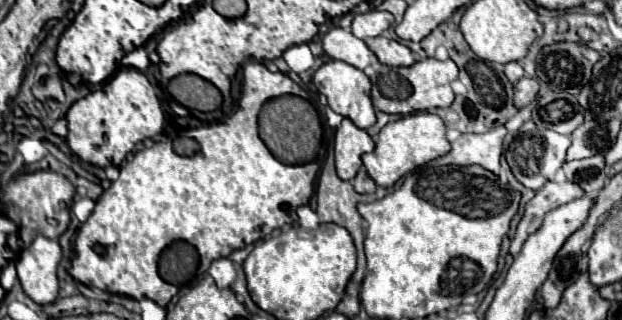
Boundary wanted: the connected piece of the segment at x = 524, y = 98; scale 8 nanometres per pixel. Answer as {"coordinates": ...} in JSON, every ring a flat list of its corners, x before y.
{"coordinates":[[522,77,516,85,514,85,514,103,516,107,524,107,530,101,536,99,540,89,540,83,536,77]]}

